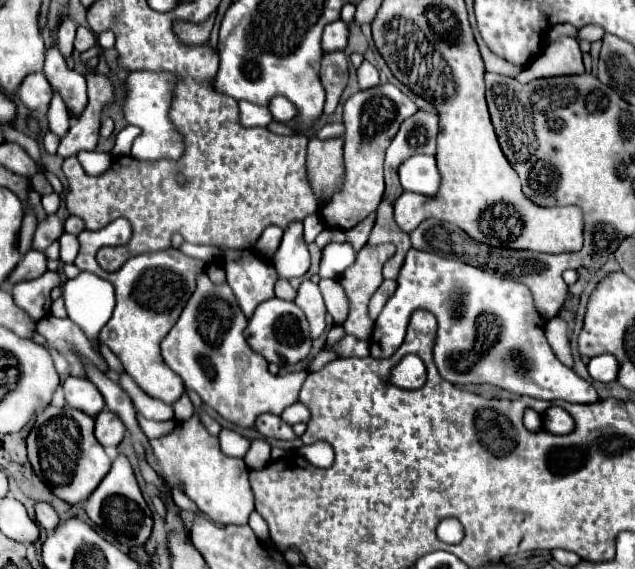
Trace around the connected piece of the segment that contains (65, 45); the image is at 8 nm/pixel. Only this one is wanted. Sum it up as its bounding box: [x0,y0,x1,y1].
[58,18,78,60]

